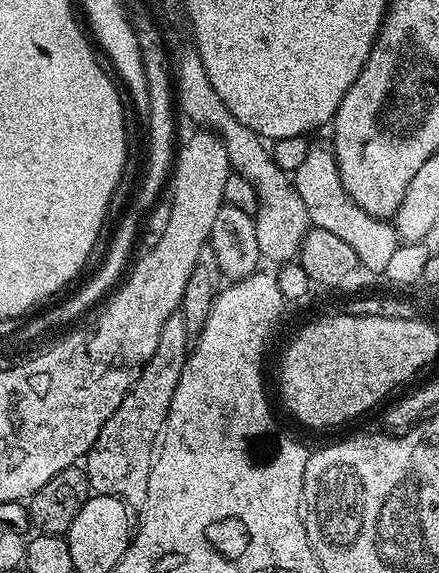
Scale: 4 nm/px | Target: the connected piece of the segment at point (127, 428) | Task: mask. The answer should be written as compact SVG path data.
M176 311L165 319L165 327L161 327L161 339L157 343L157 351L149 359L149 363L135 380L134 387L121 399L121 407L109 415L105 427L101 427L101 435L87 452L85 468L92 490L101 497L116 497L121 499L128 510L142 510L145 499L149 495L149 471L155 461L157 442L163 432L163 425L169 415L169 407L173 403L173 391L177 391L177 379L181 379L181 371L187 362L189 352L189 330L182 313Z

